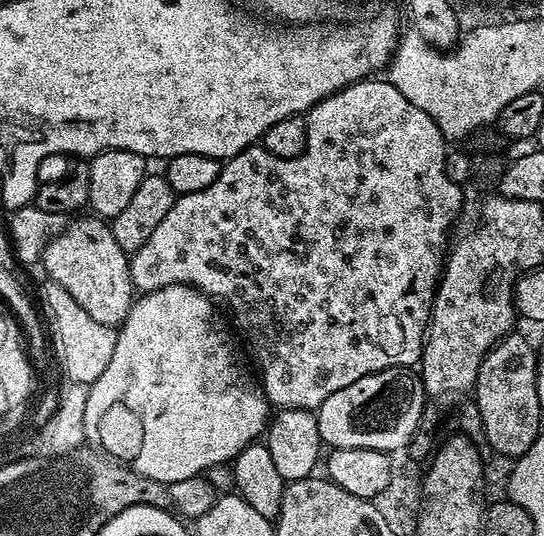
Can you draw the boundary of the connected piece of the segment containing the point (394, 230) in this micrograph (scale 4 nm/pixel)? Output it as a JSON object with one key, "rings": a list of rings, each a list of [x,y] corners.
{"rings":[[[366,78],[349,84],[335,94],[325,96],[305,116],[307,126],[307,146],[303,154],[295,158],[275,158],[260,146],[245,148],[237,156],[231,156],[221,166],[221,173],[207,190],[195,194],[178,196],[167,210],[163,222],[147,238],[147,243],[139,246],[137,252],[128,257],[130,278],[138,293],[154,292],[163,286],[189,284],[204,292],[214,301],[226,304],[233,311],[233,320],[241,327],[257,364],[261,367],[260,387],[265,389],[265,397],[274,409],[307,408],[316,410],[335,390],[359,382],[367,374],[375,374],[388,368],[409,368],[416,365],[425,346],[425,333],[429,326],[429,315],[433,296],[437,293],[437,283],[441,281],[441,270],[445,267],[447,249],[451,243],[451,233],[458,223],[461,203],[465,196],[462,185],[451,182],[445,169],[447,138],[439,126],[419,106],[407,102],[399,90],[385,78]]]}

